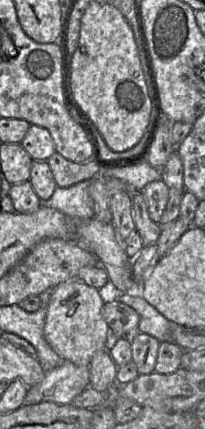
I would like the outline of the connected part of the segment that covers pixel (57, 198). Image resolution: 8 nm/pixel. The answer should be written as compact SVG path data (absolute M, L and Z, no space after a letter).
M89 180L81 181L68 188L57 186L45 205L65 214L75 235L80 223L94 218L94 204L89 195Z

